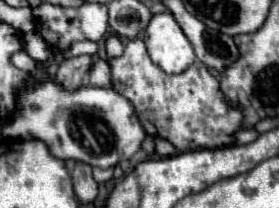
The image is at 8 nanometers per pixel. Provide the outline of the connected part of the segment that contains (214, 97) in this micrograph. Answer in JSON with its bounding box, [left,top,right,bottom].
[109,40,243,152]

